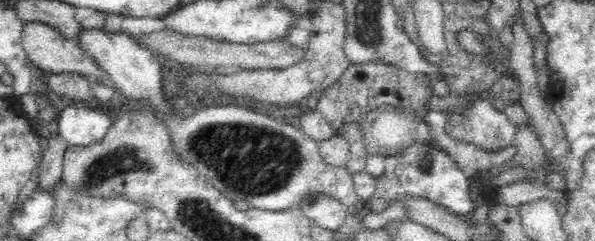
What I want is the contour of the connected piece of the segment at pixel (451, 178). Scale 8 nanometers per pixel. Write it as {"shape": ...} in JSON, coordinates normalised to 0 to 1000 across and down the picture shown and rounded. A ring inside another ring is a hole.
{"shape":[[[723,560],[713,581],[696,577],[686,606],[679,606],[676,627],[662,631],[654,656],[662,664],[662,710],[672,751],[676,809],[719,826],[771,896],[795,884],[800,851],[792,813],[790,718],[776,705],[766,664],[756,660],[751,622],[738,606]]]}

